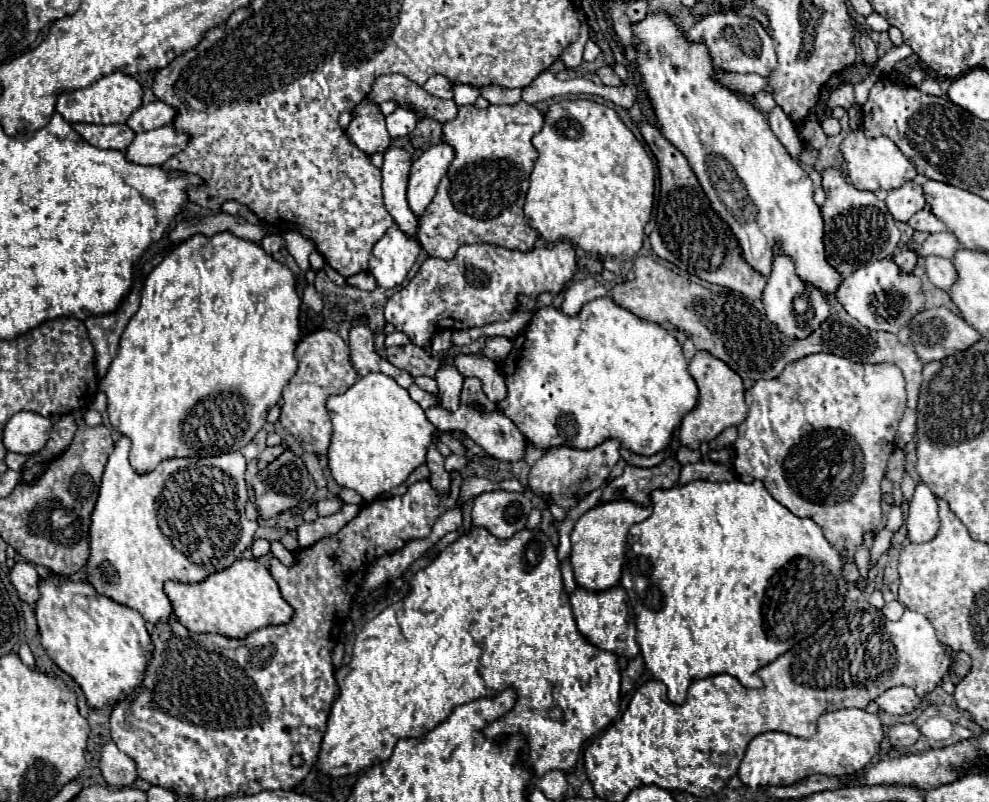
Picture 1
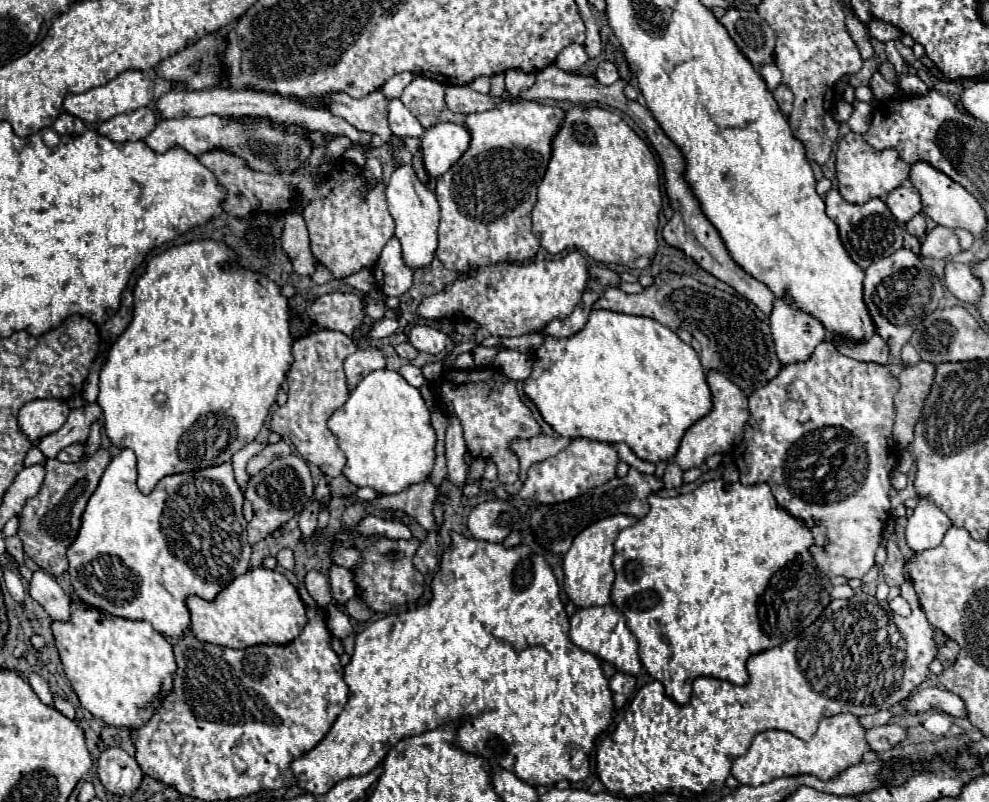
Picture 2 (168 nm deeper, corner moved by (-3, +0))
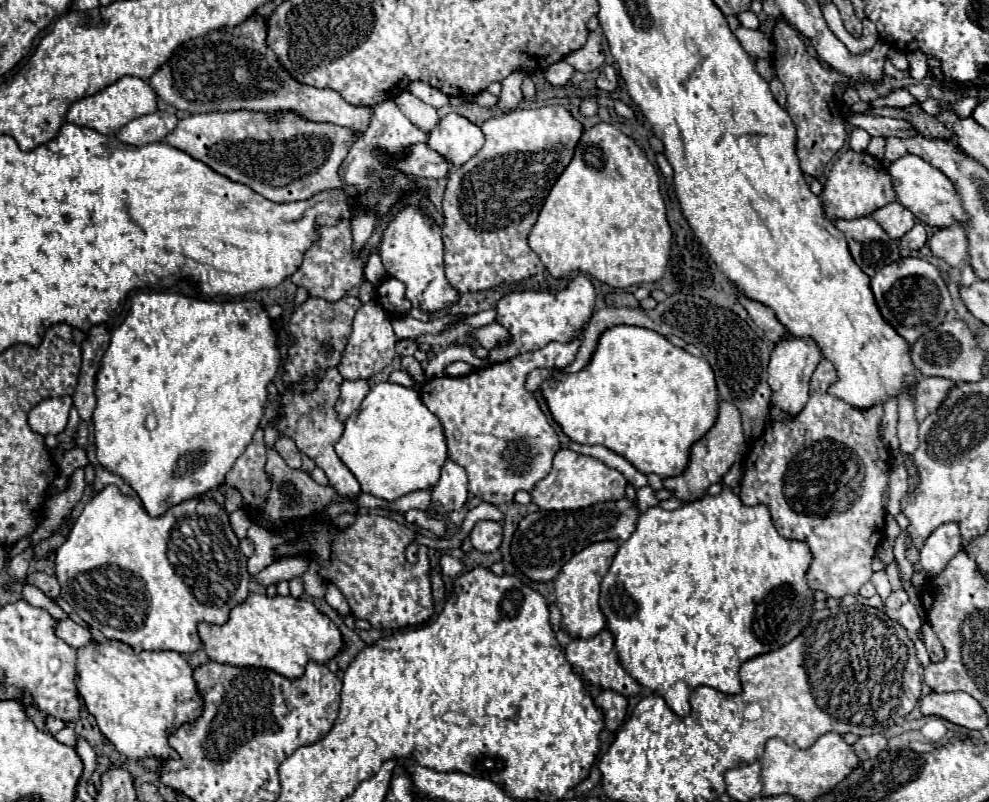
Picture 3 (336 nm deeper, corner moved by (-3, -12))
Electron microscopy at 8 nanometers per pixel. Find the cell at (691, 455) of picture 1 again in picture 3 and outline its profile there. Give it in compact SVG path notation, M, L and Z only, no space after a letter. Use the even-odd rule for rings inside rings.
M649 486L636 490L636 501L641 513L645 512L648 508L659 504L659 500L657 500L655 496L655 491Z

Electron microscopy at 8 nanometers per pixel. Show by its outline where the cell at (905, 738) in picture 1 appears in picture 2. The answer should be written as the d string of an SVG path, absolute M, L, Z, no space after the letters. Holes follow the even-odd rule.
M885 724L879 728L867 730L867 742L875 752L885 752L897 746L899 742L903 742L905 738L907 738L907 730L897 724Z

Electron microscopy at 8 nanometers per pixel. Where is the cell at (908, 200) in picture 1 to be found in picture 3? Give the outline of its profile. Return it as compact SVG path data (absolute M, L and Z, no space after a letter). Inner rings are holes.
M891 202L879 210L875 210L871 214L871 218L893 238L901 238L905 232L909 232L915 224L915 216L905 208L901 206L899 202Z

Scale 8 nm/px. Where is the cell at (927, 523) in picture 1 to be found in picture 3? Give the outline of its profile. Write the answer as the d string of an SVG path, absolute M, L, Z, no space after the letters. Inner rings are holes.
M955 522L941 524L923 544L921 548L921 568L927 572L927 576L937 576L943 572L943 568L949 564L949 560L961 550L961 534L959 526Z

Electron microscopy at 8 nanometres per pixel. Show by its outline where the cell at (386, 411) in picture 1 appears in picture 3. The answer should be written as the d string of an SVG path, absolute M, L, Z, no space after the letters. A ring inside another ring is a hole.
M381 382L369 390L359 410L345 420L345 432L335 444L335 452L359 480L363 492L391 502L409 492L429 490L437 484L441 466L445 464L445 436L439 418L427 410L417 390L403 388L401 384Z

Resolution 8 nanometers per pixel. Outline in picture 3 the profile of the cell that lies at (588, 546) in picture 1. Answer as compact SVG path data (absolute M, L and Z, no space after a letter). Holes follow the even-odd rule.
M605 540L605 542L595 542L577 552L559 572L555 578L555 604L561 612L561 628L573 636L573 638L587 638L595 636L605 628L605 618L599 610L599 584L603 576L607 574L611 560L617 552L617 542Z

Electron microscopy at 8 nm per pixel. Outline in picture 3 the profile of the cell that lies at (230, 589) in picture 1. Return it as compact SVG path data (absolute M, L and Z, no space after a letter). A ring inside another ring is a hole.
M249 594L241 606L231 610L227 624L217 626L201 622L199 636L203 650L213 662L241 668L269 668L291 680L303 676L309 662L327 664L341 650L345 650L339 628L325 614L321 614L313 602L303 598L295 600L293 596L269 598L265 594Z

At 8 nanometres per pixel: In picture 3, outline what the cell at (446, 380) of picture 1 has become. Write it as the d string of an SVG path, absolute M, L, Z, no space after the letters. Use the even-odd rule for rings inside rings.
M445 462L439 482L431 488L431 500L431 508L441 515L463 508L467 502L467 474L459 464Z

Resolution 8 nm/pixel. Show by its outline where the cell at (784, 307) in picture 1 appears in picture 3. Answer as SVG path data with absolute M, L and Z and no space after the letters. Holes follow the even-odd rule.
M785 338L781 340L773 354L771 354L771 362L769 362L769 368L767 368L767 374L769 374L769 386L771 386L771 402L781 408L783 412L795 416L803 410L803 406L807 404L807 398L809 398L809 380L811 380L811 374L815 372L817 364L821 362L821 352L817 348L817 344L813 340L799 340L799 338Z

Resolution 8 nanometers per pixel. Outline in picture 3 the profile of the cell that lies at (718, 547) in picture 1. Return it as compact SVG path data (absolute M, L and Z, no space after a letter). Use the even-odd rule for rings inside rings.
M734 464L723 477L723 492L719 496L703 496L671 512L659 506L643 512L635 532L619 546L601 582L599 606L607 620L607 630L615 638L621 666L641 686L663 696L667 706L681 718L691 712L689 694L697 686L739 694L741 664L791 642L813 612L813 594L805 580L811 564L807 544L779 536L767 506L745 506L739 500L733 487L740 483L742 475L742 467Z

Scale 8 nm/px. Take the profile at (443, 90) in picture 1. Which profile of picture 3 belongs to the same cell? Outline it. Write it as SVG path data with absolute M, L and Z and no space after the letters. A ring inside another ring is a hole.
M403 92L395 98L395 104L397 108L413 122L417 124L419 128L423 128L425 132L431 132L435 128L435 124L439 122L439 116L437 116L437 110L423 104L419 98L415 98L411 92Z

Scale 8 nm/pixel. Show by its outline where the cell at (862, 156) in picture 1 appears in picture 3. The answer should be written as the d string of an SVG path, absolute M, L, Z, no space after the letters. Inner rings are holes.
M847 150L845 154L839 156L821 192L823 212L829 220L863 218L893 200L895 200L895 190L891 186L891 178L885 172L885 168L879 164L879 160L867 152L853 152L853 150Z

